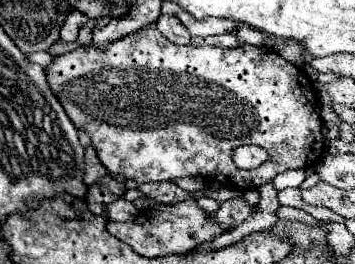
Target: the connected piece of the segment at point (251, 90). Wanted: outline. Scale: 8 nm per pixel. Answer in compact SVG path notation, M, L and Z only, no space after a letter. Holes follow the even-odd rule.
M151 24L141 32L115 40L105 50L89 44L55 56L55 62L47 68L47 80L73 124L91 136L101 164L111 174L121 172L137 184L201 176L227 188L259 188L285 170L315 164L325 148L311 80L301 68L293 66L291 70L291 64L271 48L249 44L237 48L177 46ZM189 70L197 72L193 86ZM241 144L265 148L269 154L267 162L255 170L239 170L231 154Z

